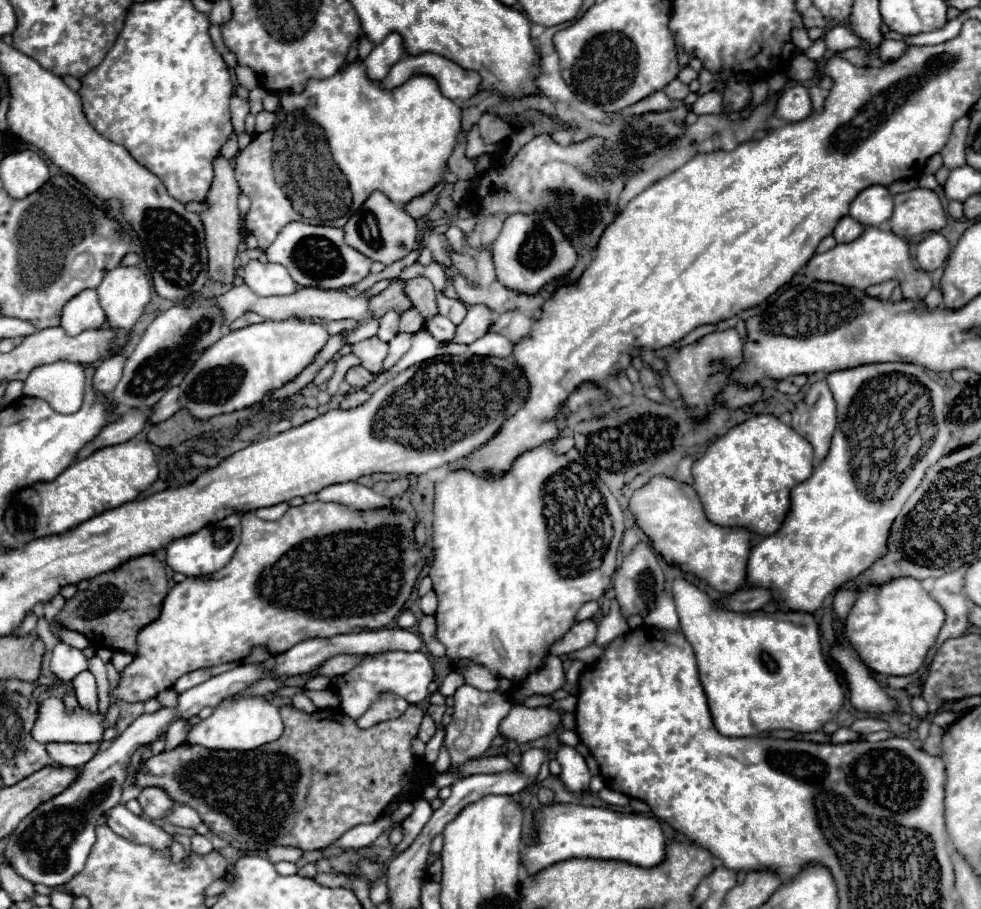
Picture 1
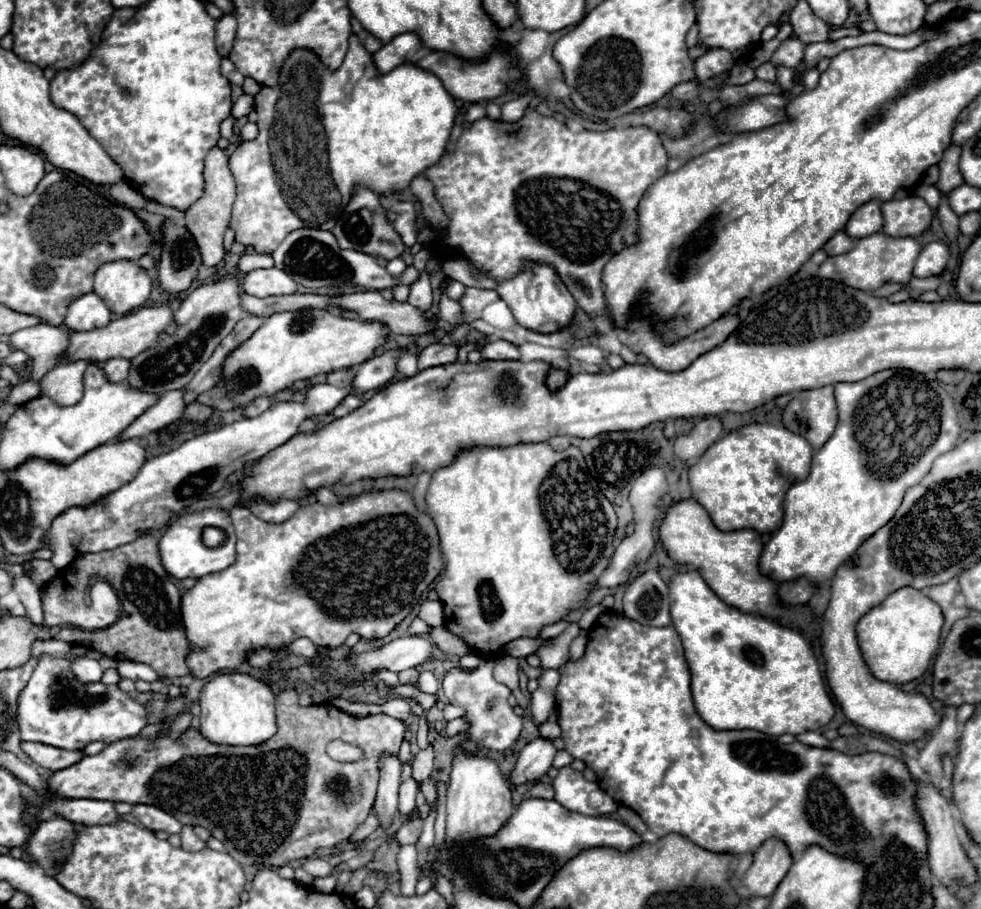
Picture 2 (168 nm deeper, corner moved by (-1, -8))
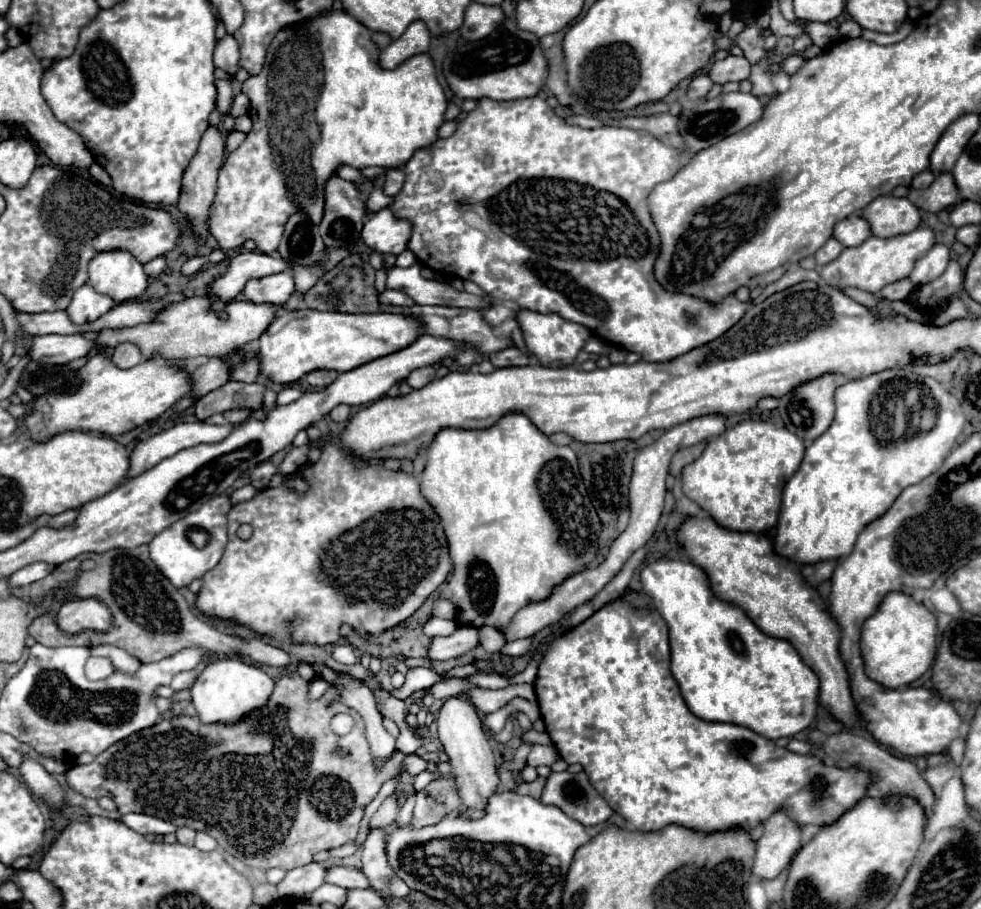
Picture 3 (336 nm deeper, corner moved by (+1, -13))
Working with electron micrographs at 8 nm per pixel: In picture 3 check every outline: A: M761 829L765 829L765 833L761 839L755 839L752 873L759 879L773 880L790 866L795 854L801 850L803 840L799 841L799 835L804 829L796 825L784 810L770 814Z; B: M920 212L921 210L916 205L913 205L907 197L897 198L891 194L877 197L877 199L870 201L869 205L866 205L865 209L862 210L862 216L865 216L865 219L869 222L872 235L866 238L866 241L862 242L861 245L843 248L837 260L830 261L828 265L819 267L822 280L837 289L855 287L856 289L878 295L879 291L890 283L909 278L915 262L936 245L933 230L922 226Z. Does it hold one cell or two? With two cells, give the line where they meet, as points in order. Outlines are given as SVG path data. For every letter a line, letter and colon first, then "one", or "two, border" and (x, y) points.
A: one
B: two, border (921, 226), (895, 236), (881, 237), (872, 235)

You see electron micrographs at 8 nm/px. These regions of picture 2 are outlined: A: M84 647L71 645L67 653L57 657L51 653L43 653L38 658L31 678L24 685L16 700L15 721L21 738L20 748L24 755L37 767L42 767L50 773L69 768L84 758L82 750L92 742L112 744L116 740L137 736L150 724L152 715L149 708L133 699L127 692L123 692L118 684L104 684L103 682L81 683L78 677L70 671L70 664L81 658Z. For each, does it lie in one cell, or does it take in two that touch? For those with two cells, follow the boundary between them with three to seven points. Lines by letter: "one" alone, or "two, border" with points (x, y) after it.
A: two, border (21, 741), (40, 741), (56, 747), (81, 751)

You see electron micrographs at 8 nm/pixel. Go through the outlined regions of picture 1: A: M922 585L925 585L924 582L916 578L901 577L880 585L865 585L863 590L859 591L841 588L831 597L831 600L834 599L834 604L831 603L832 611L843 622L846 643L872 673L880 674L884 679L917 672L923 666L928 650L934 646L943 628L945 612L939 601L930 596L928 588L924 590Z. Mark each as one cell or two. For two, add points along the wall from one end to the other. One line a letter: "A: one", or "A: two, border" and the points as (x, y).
A: two, border (858, 591), (851, 606), (844, 621)

